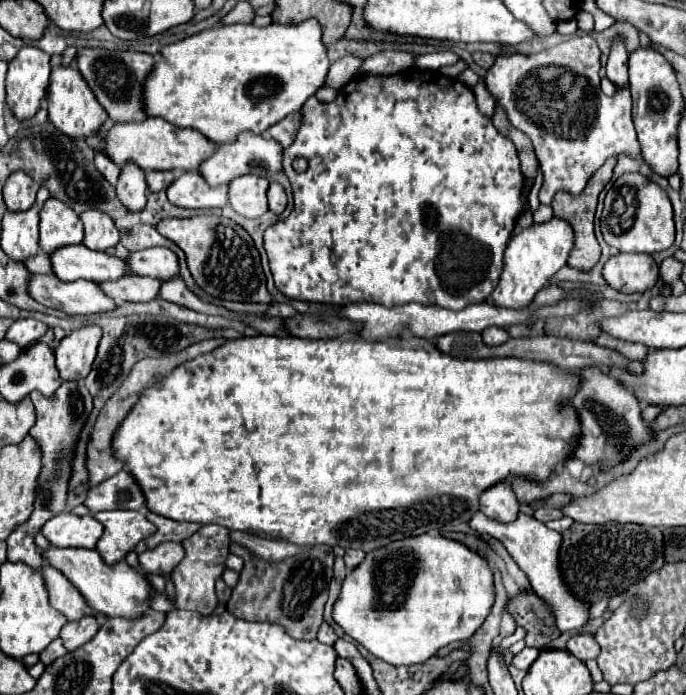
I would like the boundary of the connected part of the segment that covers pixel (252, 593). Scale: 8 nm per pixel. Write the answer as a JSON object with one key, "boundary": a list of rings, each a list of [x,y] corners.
{"boundary":[[[231,544],[231,552],[241,556],[245,566],[239,584],[233,588],[233,596],[227,602],[227,610],[237,618],[249,622],[273,622],[285,628],[295,640],[315,640],[317,630],[323,624],[323,606],[327,602],[327,586],[333,578],[333,548],[311,546],[307,552],[285,558],[281,562],[267,564],[241,544]]]}

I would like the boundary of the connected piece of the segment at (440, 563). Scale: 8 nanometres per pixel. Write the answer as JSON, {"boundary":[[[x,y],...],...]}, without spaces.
{"boundary":[[[421,534],[417,538],[405,538],[369,552],[359,568],[343,580],[343,588],[333,606],[333,620],[373,656],[393,666],[409,666],[429,660],[439,648],[451,642],[469,640],[485,622],[493,602],[493,572],[479,554],[465,548],[461,542]]]}

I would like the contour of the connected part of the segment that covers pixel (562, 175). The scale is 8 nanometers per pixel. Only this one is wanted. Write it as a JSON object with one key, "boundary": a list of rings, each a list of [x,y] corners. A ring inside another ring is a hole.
{"boundary":[[[589,34],[573,36],[539,54],[497,56],[485,76],[487,92],[495,98],[497,106],[505,108],[509,124],[527,134],[533,144],[543,174],[541,204],[551,204],[557,192],[577,196],[593,172],[611,156],[641,156],[631,120],[629,86],[619,89],[614,96],[601,92],[599,54],[601,50]]]}

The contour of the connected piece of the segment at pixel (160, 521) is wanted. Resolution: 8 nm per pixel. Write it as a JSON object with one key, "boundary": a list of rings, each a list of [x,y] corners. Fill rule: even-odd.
{"boundary":[[[147,514],[147,520],[153,522],[157,526],[157,532],[145,540],[141,540],[141,544],[137,544],[135,552],[141,554],[145,550],[151,550],[155,546],[159,546],[161,542],[183,542],[185,538],[189,538],[193,532],[197,532],[201,528],[201,524],[191,524],[191,522],[175,522],[169,518],[161,518],[157,514]]]}

